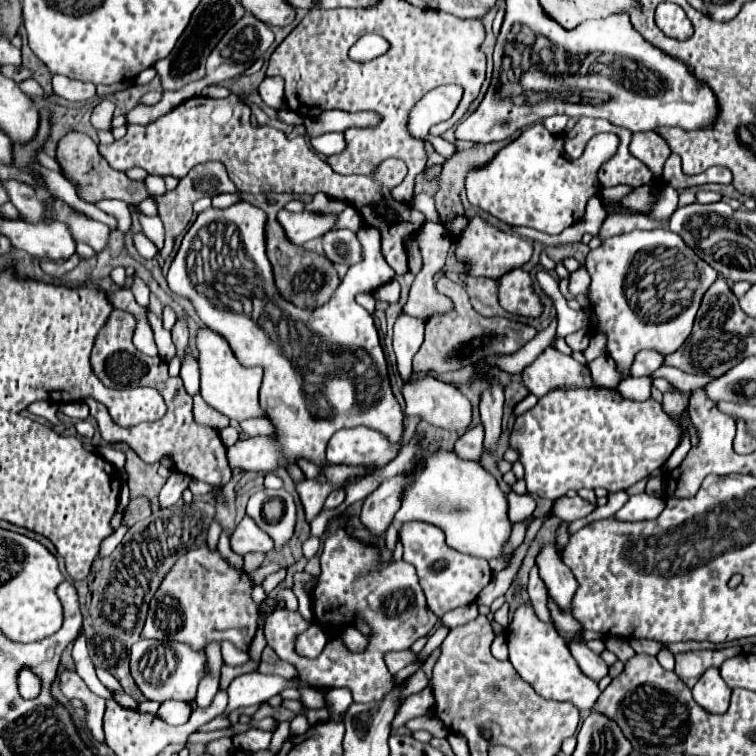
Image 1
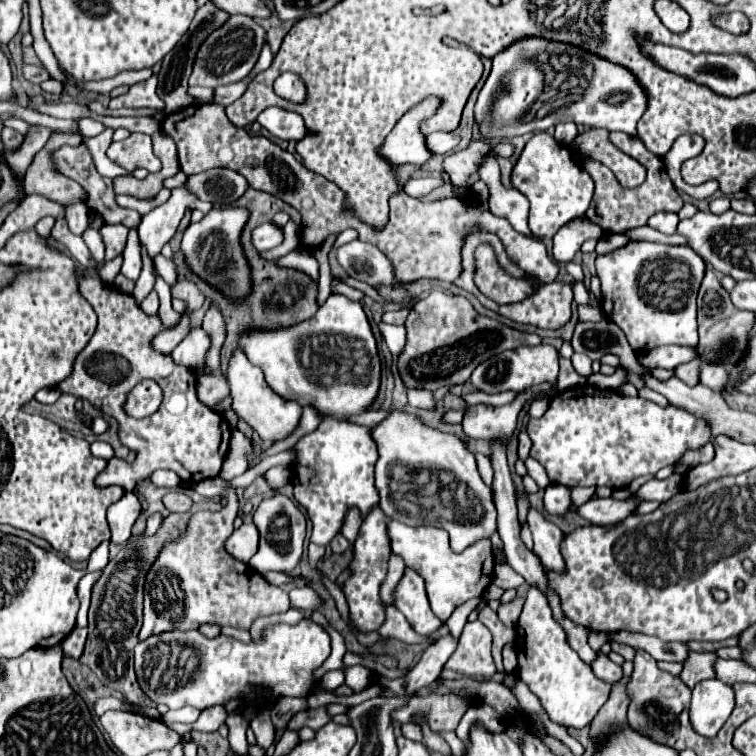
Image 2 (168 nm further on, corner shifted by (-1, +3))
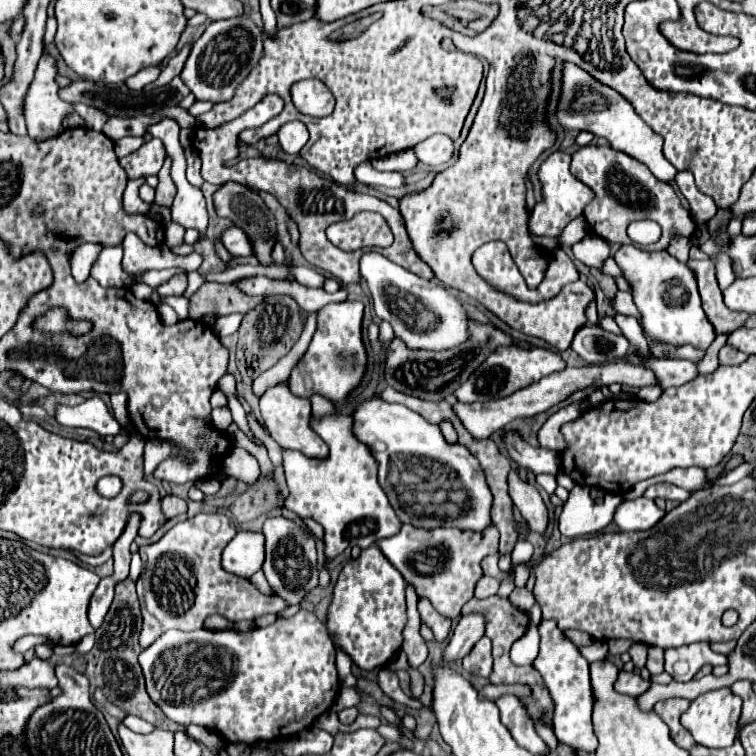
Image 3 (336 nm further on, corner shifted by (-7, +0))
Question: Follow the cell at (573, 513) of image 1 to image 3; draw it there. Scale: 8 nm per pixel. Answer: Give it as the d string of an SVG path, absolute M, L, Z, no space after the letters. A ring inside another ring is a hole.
M640 496L636 500L624 500L624 504L620 504L620 510L616 510L614 524L622 532L638 532L656 526L664 516L666 510L660 510L654 500Z

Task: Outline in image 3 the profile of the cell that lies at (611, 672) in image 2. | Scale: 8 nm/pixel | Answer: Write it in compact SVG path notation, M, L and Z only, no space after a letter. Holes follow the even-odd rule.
M620 672L620 680L616 682L616 690L620 694L628 694L628 696L634 696L638 698L640 694L644 694L648 688L650 688L650 680L644 680L640 674L634 674L634 672Z

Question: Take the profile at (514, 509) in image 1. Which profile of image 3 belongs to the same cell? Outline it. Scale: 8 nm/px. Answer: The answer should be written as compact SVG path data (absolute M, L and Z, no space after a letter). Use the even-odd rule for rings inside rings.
M552 620L540 622L540 654L534 662L534 668L542 674L550 696L556 702L554 712L554 732L558 740L572 750L594 752L598 742L592 728L592 686L590 686L590 672L586 658L578 652L578 648L564 638L562 630L558 630Z

